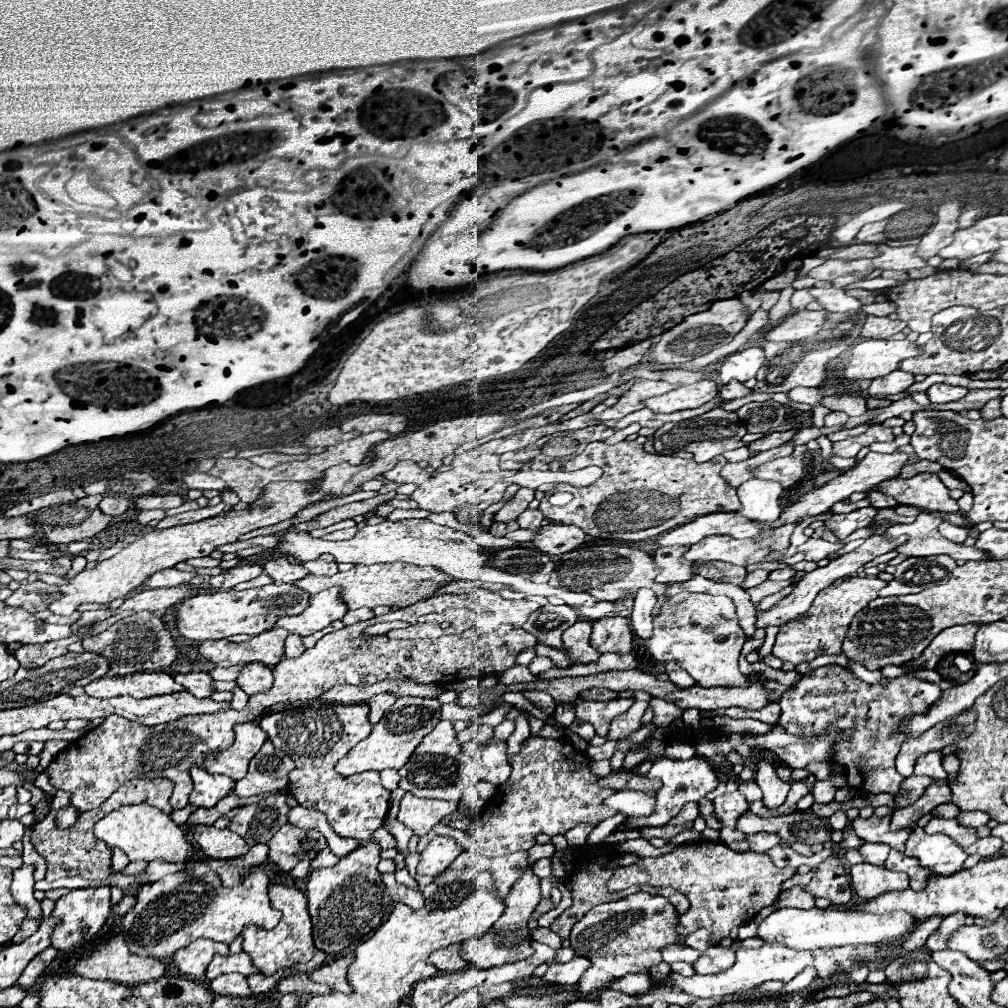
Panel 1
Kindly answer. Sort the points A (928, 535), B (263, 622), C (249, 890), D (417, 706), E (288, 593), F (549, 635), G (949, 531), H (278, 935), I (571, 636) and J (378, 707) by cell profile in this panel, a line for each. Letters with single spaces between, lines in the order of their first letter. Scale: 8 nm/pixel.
A
B E
C
D
F
G
H
I
J

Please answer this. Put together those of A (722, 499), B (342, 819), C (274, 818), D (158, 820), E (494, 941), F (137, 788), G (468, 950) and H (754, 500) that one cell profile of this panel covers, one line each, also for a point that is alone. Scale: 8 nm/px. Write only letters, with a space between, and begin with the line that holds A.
A
B
C
D
E G
F
H

